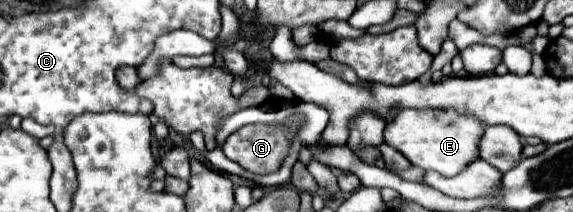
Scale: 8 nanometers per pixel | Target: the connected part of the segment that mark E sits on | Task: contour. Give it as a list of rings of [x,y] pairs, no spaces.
[[[406,108],[396,114],[396,118],[386,126],[384,130],[384,140],[402,152],[412,164],[424,168],[424,170],[436,170],[444,176],[454,176],[462,172],[462,168],[468,166],[468,162],[474,162],[480,158],[478,154],[478,144],[484,134],[484,124],[478,122],[472,114],[458,114],[456,110],[418,110],[418,108]]]

